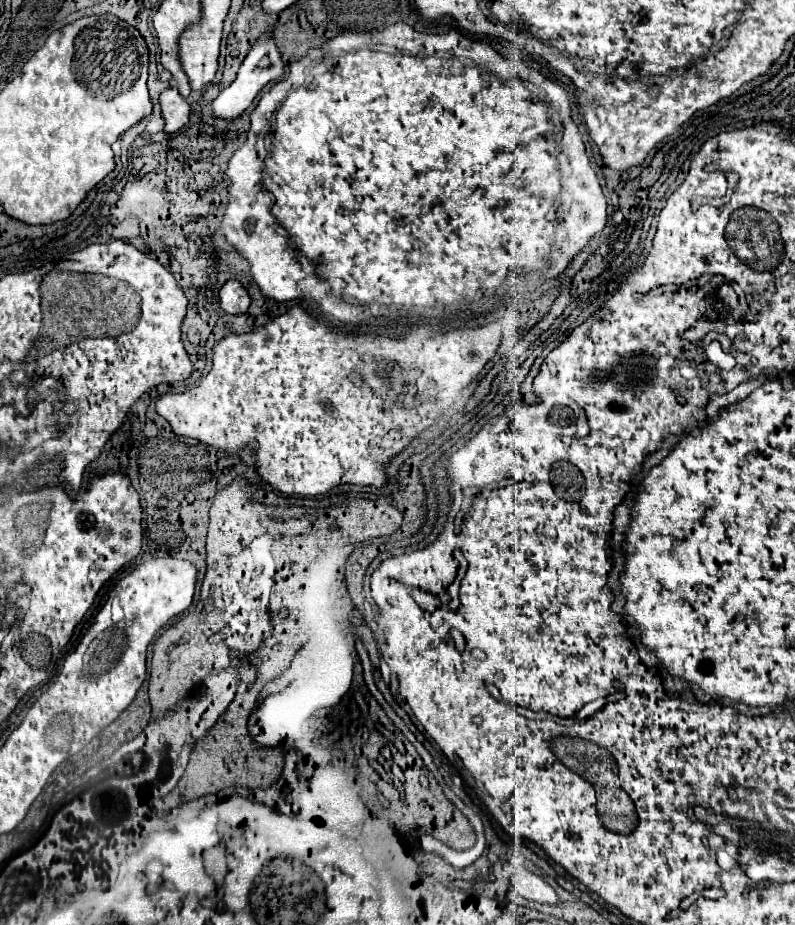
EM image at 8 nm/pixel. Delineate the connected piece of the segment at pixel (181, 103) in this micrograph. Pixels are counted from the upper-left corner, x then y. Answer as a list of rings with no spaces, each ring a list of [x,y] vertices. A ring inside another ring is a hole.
[[[168,88],[160,94],[160,106],[162,106],[162,116],[166,120],[164,132],[178,132],[184,124],[188,124],[190,116],[190,104],[180,96],[176,88]]]

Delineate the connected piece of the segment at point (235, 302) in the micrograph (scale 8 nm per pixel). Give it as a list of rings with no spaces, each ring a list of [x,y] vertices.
[[[228,280],[220,290],[220,306],[226,314],[246,314],[250,306],[250,296],[238,280]]]

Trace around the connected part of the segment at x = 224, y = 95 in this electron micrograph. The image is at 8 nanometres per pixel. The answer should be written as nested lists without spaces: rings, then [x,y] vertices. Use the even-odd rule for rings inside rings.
[[[262,34],[262,36],[258,38],[258,42],[250,48],[248,56],[244,58],[244,62],[242,62],[242,66],[240,66],[240,70],[238,70],[236,80],[234,80],[228,88],[224,88],[224,90],[218,94],[218,98],[212,100],[212,104],[210,104],[210,106],[212,106],[212,114],[214,114],[216,118],[222,118],[222,120],[234,120],[234,118],[238,118],[238,116],[252,104],[252,100],[256,98],[256,94],[258,94],[270,80],[278,80],[278,78],[282,76],[282,72],[284,72],[284,64],[282,64],[282,60],[280,60],[280,52],[278,52],[278,48],[276,48],[272,36]],[[264,58],[268,60],[268,66],[266,66],[266,68],[260,66],[260,62],[262,62]]]

